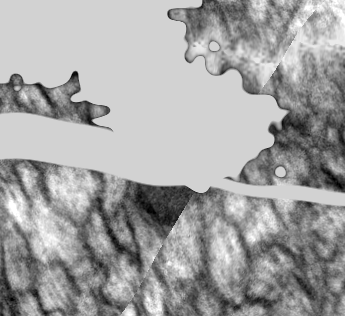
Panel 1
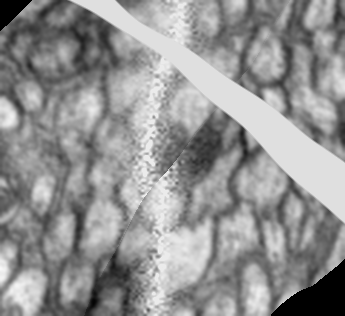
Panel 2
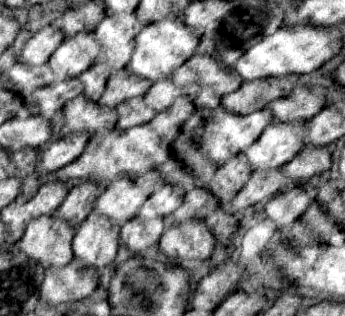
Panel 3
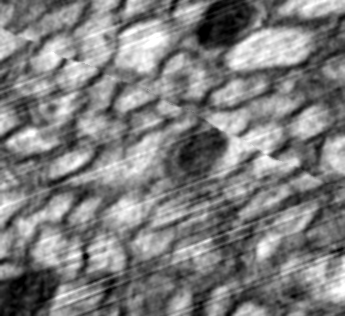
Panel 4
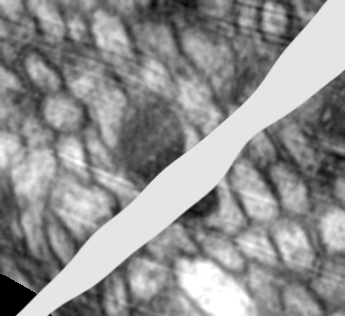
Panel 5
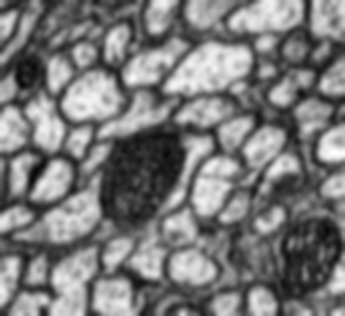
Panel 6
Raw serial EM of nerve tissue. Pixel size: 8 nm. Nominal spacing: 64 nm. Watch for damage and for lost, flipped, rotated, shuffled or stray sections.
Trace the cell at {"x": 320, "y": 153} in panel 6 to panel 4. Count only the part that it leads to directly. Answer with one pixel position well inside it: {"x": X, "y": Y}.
{"x": 342, "y": 157}

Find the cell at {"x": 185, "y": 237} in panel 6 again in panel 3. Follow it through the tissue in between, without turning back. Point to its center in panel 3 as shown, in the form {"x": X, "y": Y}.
{"x": 199, "y": 204}

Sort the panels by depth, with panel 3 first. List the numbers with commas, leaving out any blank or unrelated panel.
3, 4, 1, 5, 2, 6

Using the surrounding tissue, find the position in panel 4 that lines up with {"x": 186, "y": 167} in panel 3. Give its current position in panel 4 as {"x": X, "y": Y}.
{"x": 199, "y": 173}

